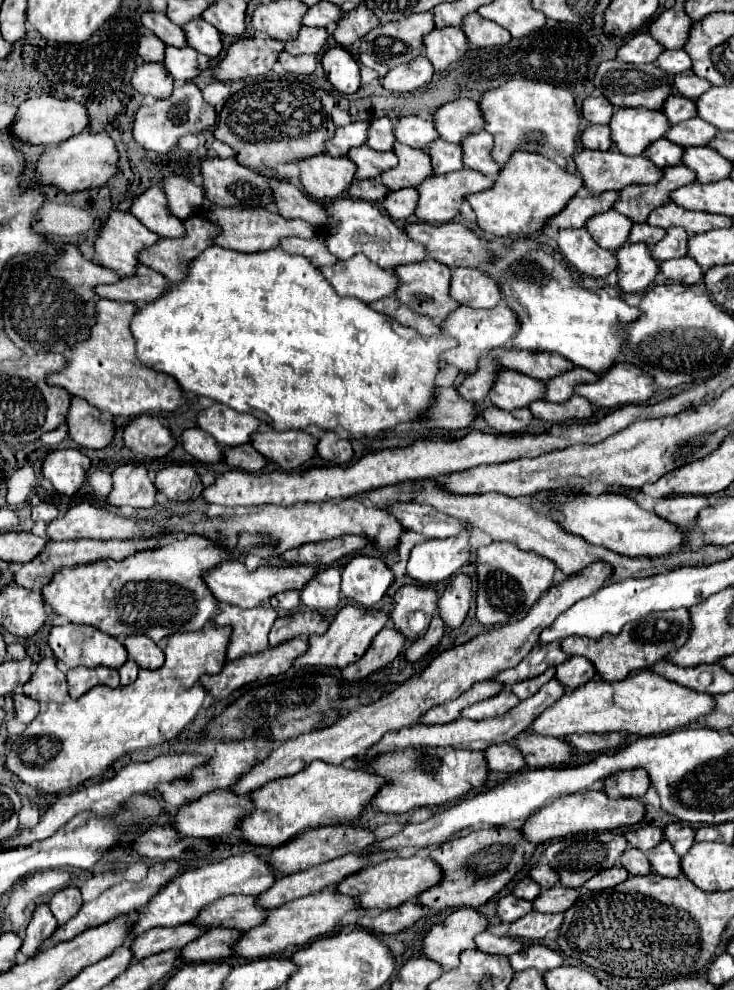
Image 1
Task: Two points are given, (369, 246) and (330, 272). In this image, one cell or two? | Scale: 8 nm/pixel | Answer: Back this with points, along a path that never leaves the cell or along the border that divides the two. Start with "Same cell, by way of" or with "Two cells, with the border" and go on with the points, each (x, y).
Two cells, with the border (339, 261), (349, 260), (350, 258), (352, 258), (352, 256), (362, 253), (370, 262), (377, 264), (377, 267), (389, 271), (394, 271)

